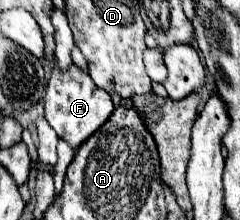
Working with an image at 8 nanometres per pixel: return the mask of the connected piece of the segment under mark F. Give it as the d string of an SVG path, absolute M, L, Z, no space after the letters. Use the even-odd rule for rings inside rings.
M77 65L69 67L67 71L59 71L59 67L53 69L53 75L45 89L45 119L55 129L55 133L73 149L79 149L79 145L111 117L113 109L115 107L111 95L99 89Z

